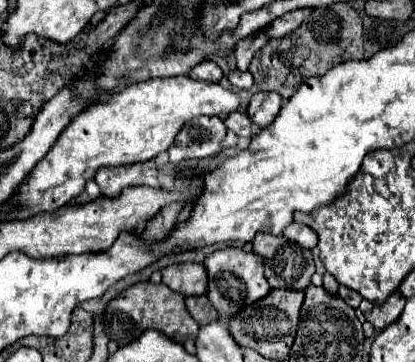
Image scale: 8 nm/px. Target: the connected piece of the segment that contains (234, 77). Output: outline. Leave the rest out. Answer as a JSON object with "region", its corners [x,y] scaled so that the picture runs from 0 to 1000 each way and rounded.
{"region":[[[554,193],[549,204],[549,221],[559,238],[573,238],[573,243],[607,243],[612,221],[607,221],[607,204],[602,199],[583,199],[583,193]]]}

